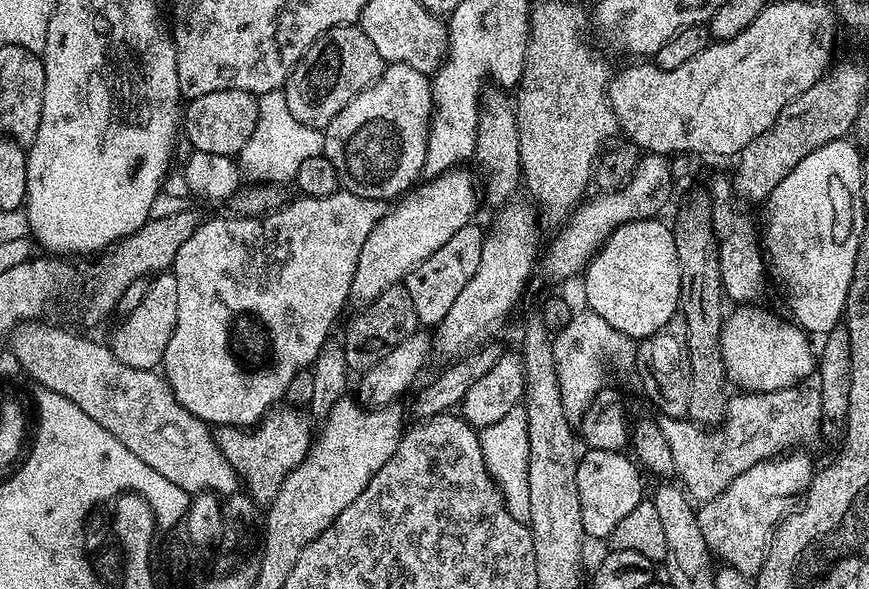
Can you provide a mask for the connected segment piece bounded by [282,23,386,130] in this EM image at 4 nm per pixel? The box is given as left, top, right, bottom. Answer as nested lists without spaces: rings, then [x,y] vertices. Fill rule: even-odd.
[[[355,23],[336,24],[330,30],[326,30],[306,50],[306,54],[292,67],[288,79],[284,81],[283,94],[286,98],[286,106],[290,106],[290,114],[298,118],[311,128],[325,129],[330,121],[345,106],[356,97],[364,88],[369,88],[376,79],[381,76],[386,67],[385,60],[375,49],[374,44],[366,36],[363,30]]]

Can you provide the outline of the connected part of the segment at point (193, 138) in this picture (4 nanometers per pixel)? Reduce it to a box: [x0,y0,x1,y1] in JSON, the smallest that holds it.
[182,90,259,157]

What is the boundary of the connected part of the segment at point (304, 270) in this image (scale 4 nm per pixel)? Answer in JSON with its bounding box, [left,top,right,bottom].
[162,190,386,430]

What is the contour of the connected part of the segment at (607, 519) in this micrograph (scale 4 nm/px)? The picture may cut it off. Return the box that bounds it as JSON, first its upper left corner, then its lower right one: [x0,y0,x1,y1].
[578,446,646,541]

